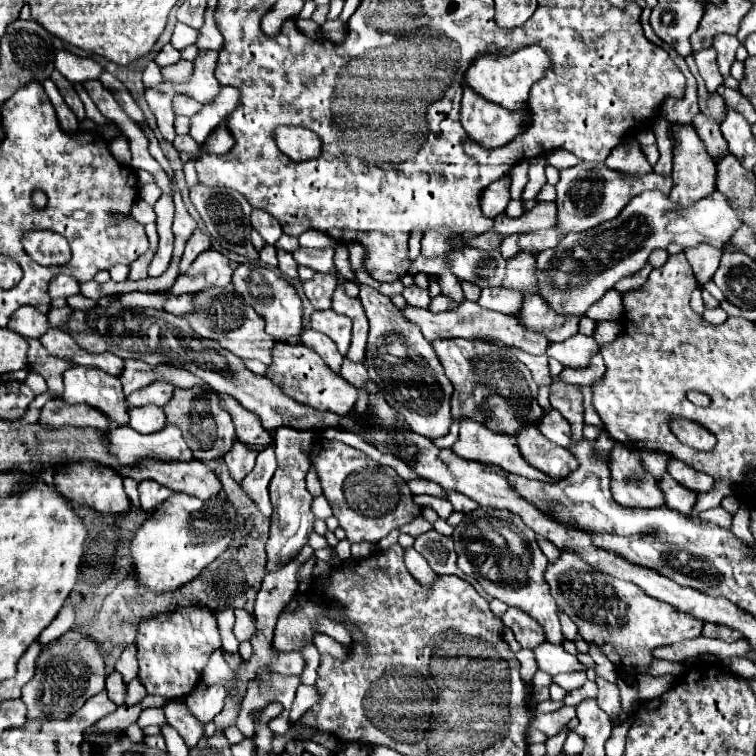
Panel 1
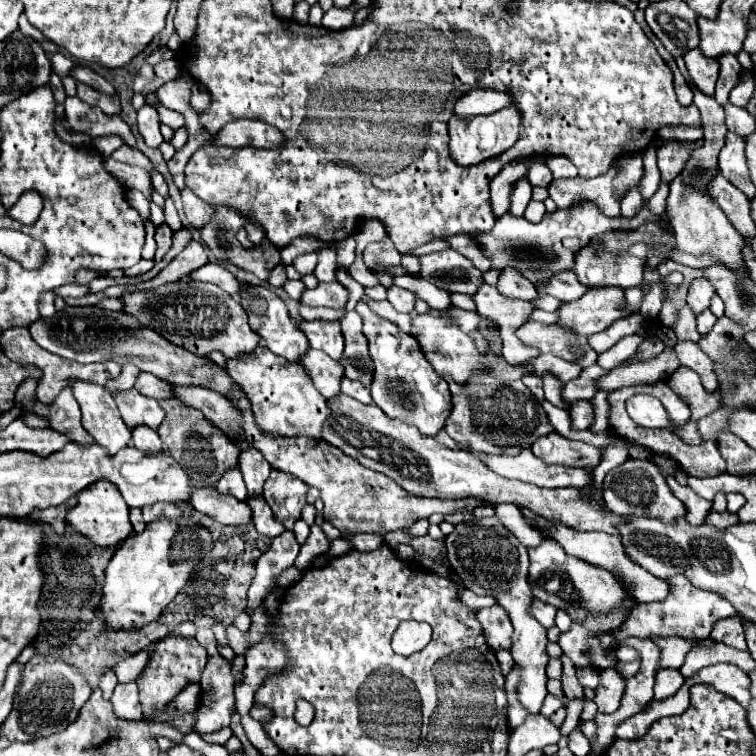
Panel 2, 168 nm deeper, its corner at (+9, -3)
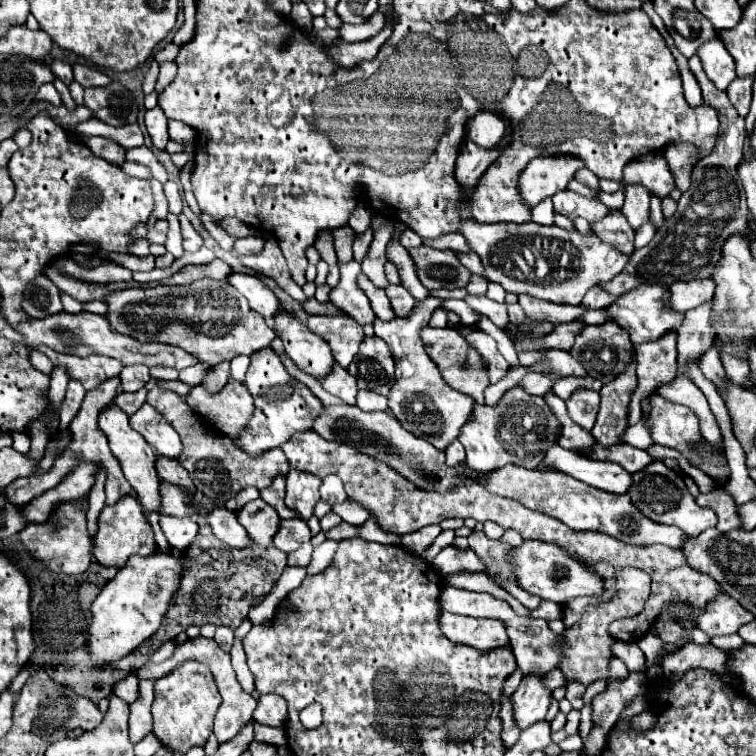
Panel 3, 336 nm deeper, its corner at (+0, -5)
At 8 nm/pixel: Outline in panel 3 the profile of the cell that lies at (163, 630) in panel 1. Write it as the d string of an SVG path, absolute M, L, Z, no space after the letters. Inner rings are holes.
M188 659L176 671L160 677L154 687L154 735L172 751L186 753L194 745L204 745L212 733L214 713L220 705L220 695L206 663Z

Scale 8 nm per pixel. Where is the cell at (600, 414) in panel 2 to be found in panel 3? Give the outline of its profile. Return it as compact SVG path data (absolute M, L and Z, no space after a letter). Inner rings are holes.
M676 331L664 333L664 339L646 341L636 347L638 351L638 387L630 395L628 425L636 425L640 417L640 401L654 393L658 385L672 381L678 369L676 361Z

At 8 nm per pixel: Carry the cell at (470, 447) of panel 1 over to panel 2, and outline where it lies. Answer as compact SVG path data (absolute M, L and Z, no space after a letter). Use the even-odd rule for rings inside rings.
M523 449L519 455L483 455L477 453L489 469L507 477L519 479L537 487L557 489L557 487L589 487L593 481L593 469L585 467L567 467L567 465L545 465L541 459L533 457L531 449Z

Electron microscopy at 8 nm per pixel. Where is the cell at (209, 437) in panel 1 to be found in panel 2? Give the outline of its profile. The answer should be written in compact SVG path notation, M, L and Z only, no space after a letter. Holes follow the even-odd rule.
M165 399L161 401L161 407L165 411L165 421L161 423L157 433L163 441L163 447L185 469L193 485L215 487L215 483L223 477L225 471L239 469L237 445L221 429L209 423L197 409L185 409L185 405L177 399Z

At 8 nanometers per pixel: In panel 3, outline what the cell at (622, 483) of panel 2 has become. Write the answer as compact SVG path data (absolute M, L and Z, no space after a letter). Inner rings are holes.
M652 465L644 467L642 471L632 473L632 485L628 489L628 495L642 515L654 519L656 523L680 527L686 535L700 535L704 529L716 525L714 511L710 511L708 507L700 507L686 491L682 477L676 473L652 473Z

